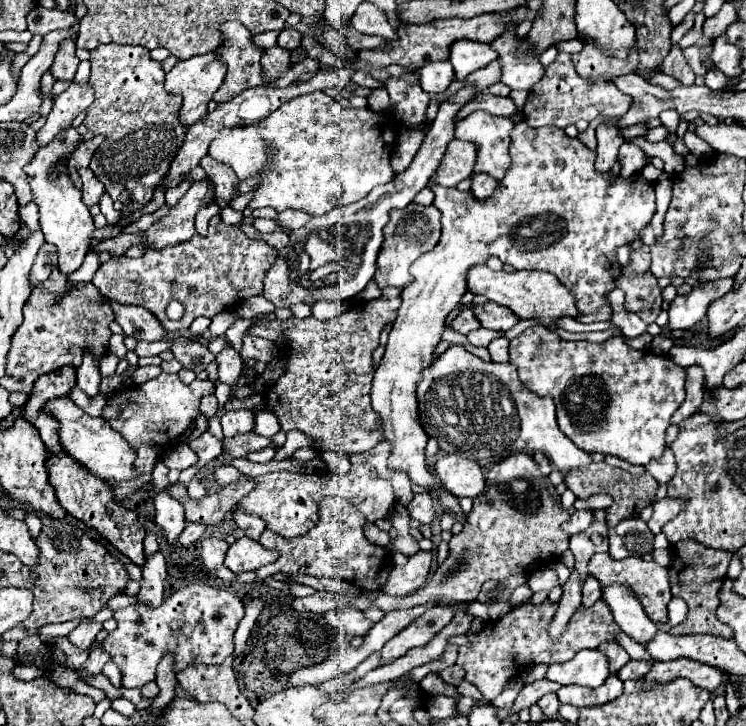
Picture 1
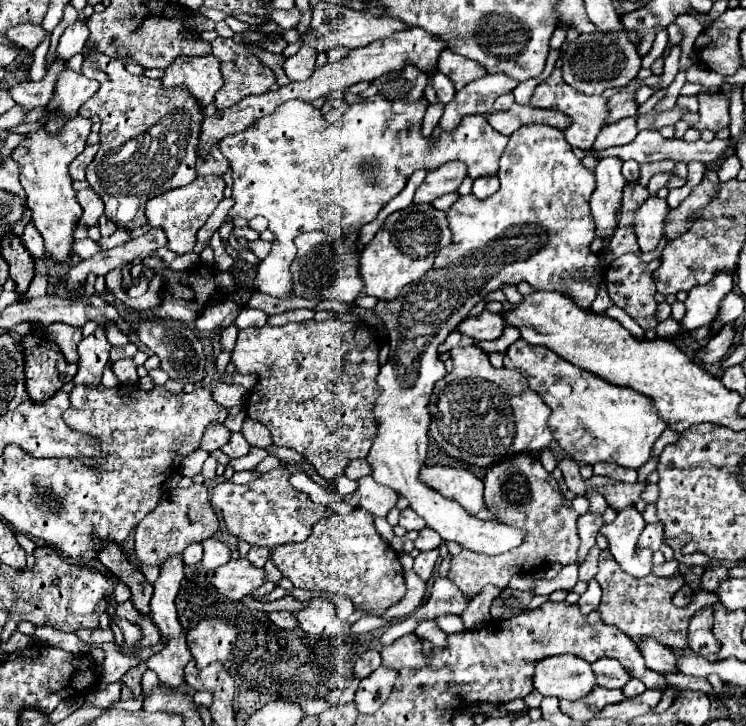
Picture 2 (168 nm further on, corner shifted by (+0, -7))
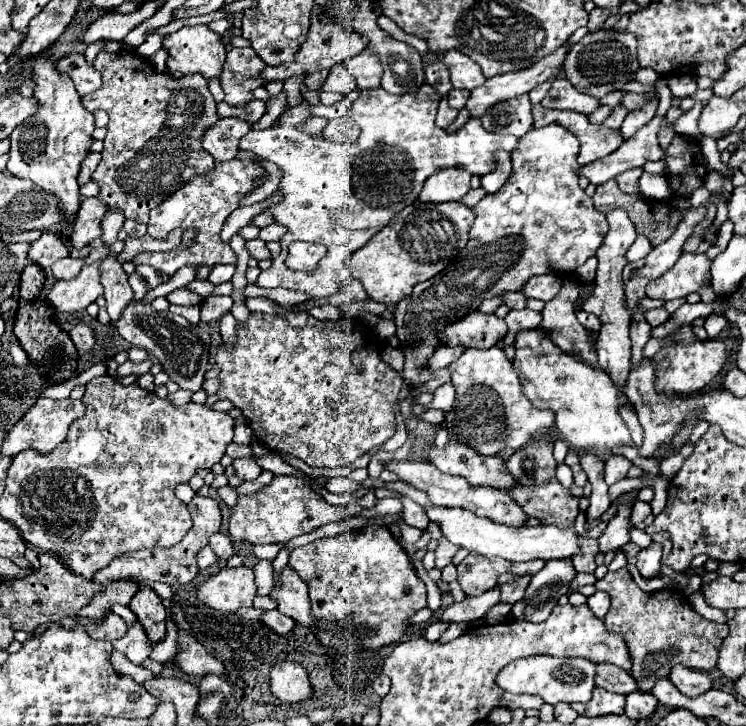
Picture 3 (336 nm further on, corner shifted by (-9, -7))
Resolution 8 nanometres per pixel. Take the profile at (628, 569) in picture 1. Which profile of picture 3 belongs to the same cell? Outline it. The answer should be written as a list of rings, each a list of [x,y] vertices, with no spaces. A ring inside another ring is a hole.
[[[625,568],[617,572],[607,572],[601,580],[595,582],[595,588],[611,596],[611,608],[603,622],[607,630],[623,636],[633,664],[631,676],[637,682],[639,692],[651,692],[655,680],[669,678],[669,672],[675,664],[683,664],[687,668],[703,672],[709,672],[717,666],[719,646],[729,634],[729,628],[727,624],[717,624],[699,616],[681,592],[643,592]]]

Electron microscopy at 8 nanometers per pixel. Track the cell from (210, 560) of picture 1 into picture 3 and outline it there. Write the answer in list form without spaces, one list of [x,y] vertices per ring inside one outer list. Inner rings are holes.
[[[213,534],[209,538],[209,546],[219,556],[219,560],[227,560],[233,556],[233,544],[225,534]]]

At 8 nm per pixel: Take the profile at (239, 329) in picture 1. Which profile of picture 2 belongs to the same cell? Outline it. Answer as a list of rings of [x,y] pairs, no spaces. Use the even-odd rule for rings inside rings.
[[[244,308],[238,316],[236,316],[236,320],[232,322],[238,330],[244,330],[244,328],[248,328],[248,326],[264,326],[267,323],[268,316],[262,312],[262,310],[248,310],[248,308]]]

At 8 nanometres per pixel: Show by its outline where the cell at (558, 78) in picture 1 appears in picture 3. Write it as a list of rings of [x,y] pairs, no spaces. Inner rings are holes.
[[[557,78],[551,84],[551,90],[541,102],[543,108],[559,108],[559,110],[575,110],[581,114],[591,114],[599,108],[599,102],[587,94],[581,94],[569,80]]]

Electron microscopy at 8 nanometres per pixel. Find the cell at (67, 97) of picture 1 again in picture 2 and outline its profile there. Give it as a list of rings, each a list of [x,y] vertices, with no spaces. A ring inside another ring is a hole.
[[[66,68],[56,82],[54,98],[46,106],[46,110],[48,110],[46,130],[50,134],[56,134],[62,128],[62,124],[66,120],[72,120],[78,114],[80,106],[98,92],[98,86],[100,84],[96,80],[90,80],[82,74],[76,74],[70,68]]]

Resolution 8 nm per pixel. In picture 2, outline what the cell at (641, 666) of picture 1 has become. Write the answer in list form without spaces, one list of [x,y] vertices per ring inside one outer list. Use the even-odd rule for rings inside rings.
[[[630,678],[628,684],[622,688],[622,692],[626,694],[626,698],[632,698],[632,696],[636,696],[636,694],[642,694],[644,690],[646,690],[646,686],[644,686],[642,682],[638,682],[636,678]]]

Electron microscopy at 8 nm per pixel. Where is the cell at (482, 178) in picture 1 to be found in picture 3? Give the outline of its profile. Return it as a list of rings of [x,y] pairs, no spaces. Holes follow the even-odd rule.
[[[495,152],[495,160],[497,160],[497,168],[495,168],[491,174],[481,176],[481,186],[483,186],[489,194],[497,192],[497,190],[507,182],[507,178],[511,176],[509,152]]]

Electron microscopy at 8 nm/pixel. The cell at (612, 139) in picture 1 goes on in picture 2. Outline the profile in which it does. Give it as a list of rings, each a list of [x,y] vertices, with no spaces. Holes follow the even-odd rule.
[[[614,156],[602,158],[594,170],[596,190],[590,198],[590,208],[596,222],[596,234],[600,238],[610,236],[616,226],[616,210],[620,206],[622,188],[626,184],[620,170],[622,170],[622,162]]]

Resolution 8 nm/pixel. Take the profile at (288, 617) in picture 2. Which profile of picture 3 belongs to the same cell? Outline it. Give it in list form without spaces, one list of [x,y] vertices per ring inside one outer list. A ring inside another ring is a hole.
[[[279,610],[263,612],[263,616],[261,616],[259,620],[261,620],[267,628],[271,628],[275,634],[279,634],[279,636],[283,636],[283,634],[291,632],[291,630],[293,630],[293,626],[295,626],[295,622],[293,622],[289,616],[281,614]]]

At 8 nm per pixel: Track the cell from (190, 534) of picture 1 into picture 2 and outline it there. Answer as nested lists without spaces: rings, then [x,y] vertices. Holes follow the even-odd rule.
[[[192,544],[182,552],[182,558],[186,564],[196,564],[202,558],[202,546],[200,544]]]

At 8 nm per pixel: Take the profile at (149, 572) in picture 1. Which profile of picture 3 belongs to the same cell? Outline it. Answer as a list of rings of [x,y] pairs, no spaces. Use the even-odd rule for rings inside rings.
[[[135,622],[121,640],[113,642],[113,648],[123,652],[133,664],[141,664],[145,658],[149,658],[153,644],[145,636],[145,630],[139,626],[139,622]]]

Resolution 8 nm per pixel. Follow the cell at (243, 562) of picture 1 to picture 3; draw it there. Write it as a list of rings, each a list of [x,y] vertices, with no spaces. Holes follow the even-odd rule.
[[[239,566],[223,568],[203,582],[197,590],[197,600],[217,612],[235,612],[239,608],[251,608],[255,594],[253,570]]]

